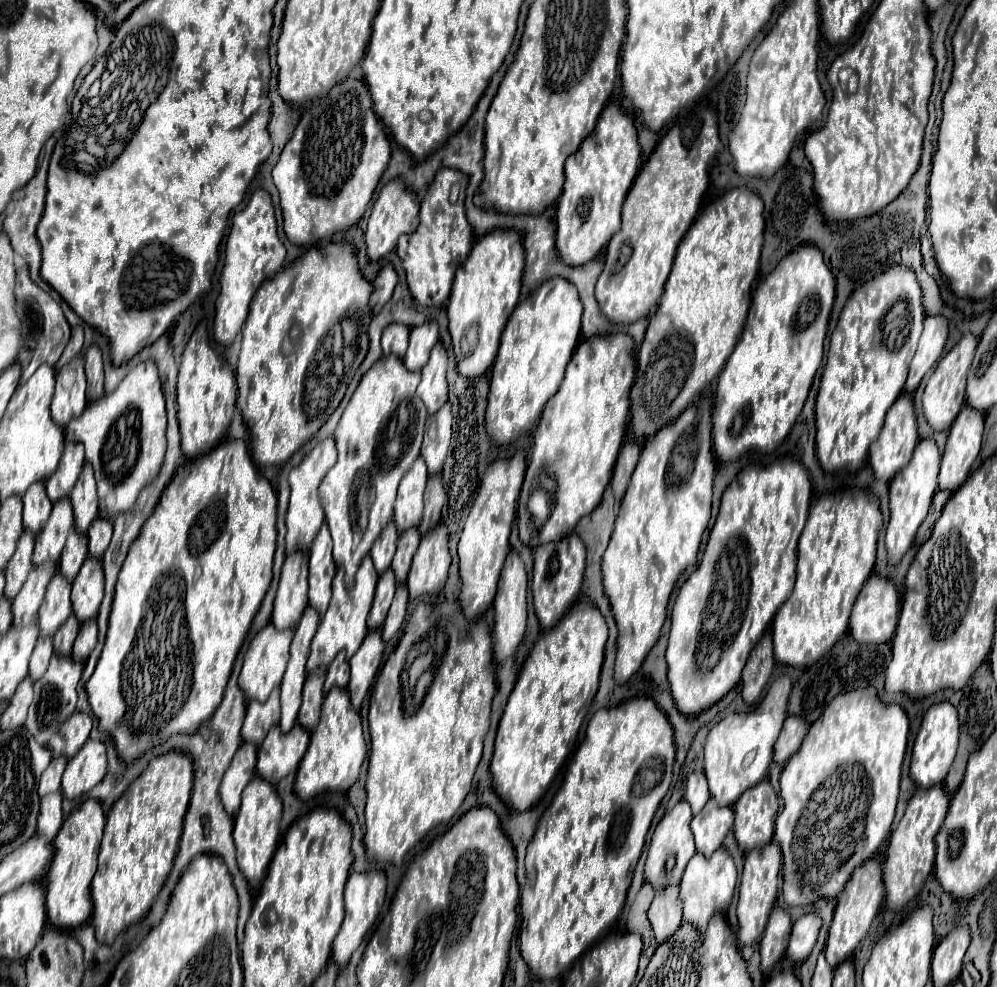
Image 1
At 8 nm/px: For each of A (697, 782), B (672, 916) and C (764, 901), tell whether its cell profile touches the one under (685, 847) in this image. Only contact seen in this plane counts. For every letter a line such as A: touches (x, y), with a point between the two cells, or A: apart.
A: touches (689, 804)
B: touches (667, 886)
C: apart

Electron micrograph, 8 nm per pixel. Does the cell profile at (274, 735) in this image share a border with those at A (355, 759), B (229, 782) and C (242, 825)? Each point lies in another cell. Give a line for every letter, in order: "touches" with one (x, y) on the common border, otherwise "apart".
A: touches (304, 754)
B: touches (256, 760)
C: touches (266, 779)

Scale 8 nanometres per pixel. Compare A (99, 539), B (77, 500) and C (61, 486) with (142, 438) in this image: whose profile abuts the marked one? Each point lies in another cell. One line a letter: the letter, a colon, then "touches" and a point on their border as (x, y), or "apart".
A: touches (105, 517)
B: touches (96, 491)
C: touches (81, 446)

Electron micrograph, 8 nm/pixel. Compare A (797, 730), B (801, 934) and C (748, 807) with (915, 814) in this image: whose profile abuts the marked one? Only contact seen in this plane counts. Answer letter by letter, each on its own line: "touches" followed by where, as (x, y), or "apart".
A: apart
B: apart
C: apart

